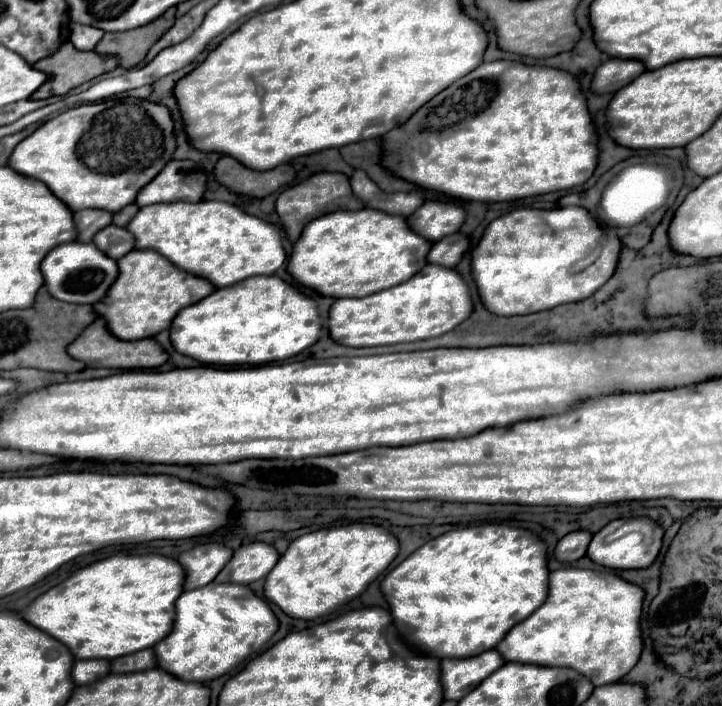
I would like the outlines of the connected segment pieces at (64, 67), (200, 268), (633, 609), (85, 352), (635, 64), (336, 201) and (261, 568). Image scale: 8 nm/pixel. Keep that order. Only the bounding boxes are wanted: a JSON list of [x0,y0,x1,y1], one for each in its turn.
[[30,43,118,99],[128,201,286,287],[498,567,646,685],[68,317,168,369],[592,57,646,93],[276,171,364,241],[214,541,280,585]]

